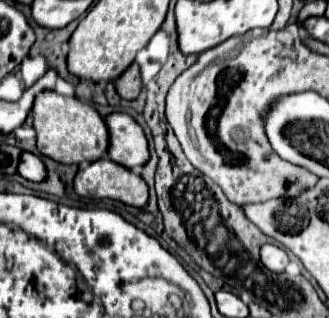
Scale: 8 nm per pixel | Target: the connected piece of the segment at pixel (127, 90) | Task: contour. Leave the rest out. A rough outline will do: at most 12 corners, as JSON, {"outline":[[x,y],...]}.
{"outline":[[133,63],[119,79],[117,93],[133,101],[141,93],[139,65]]}

